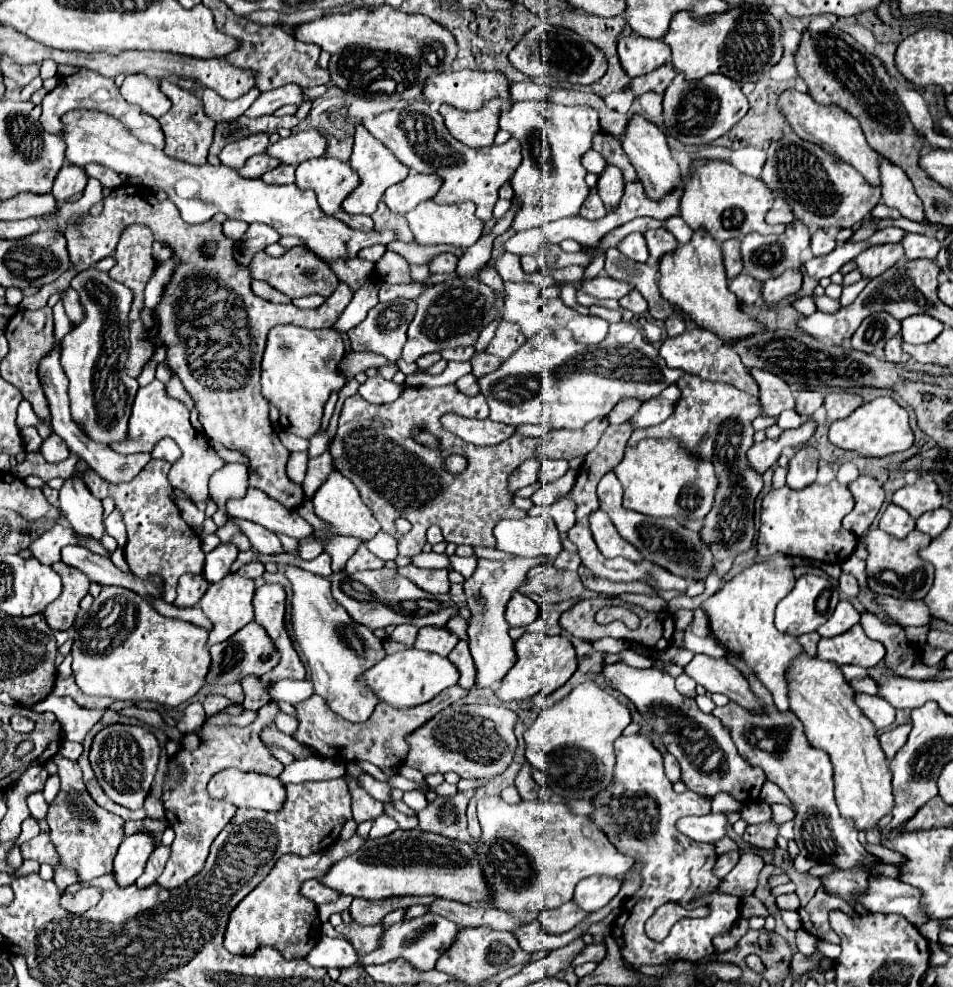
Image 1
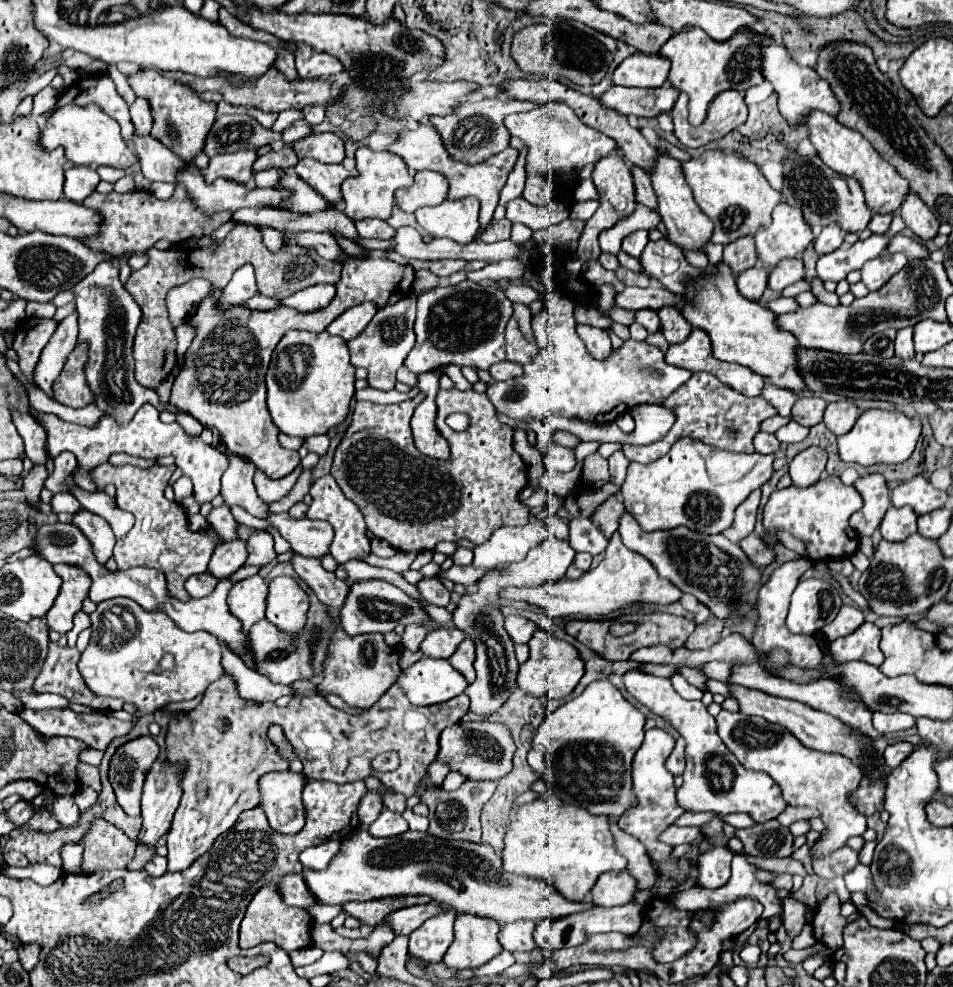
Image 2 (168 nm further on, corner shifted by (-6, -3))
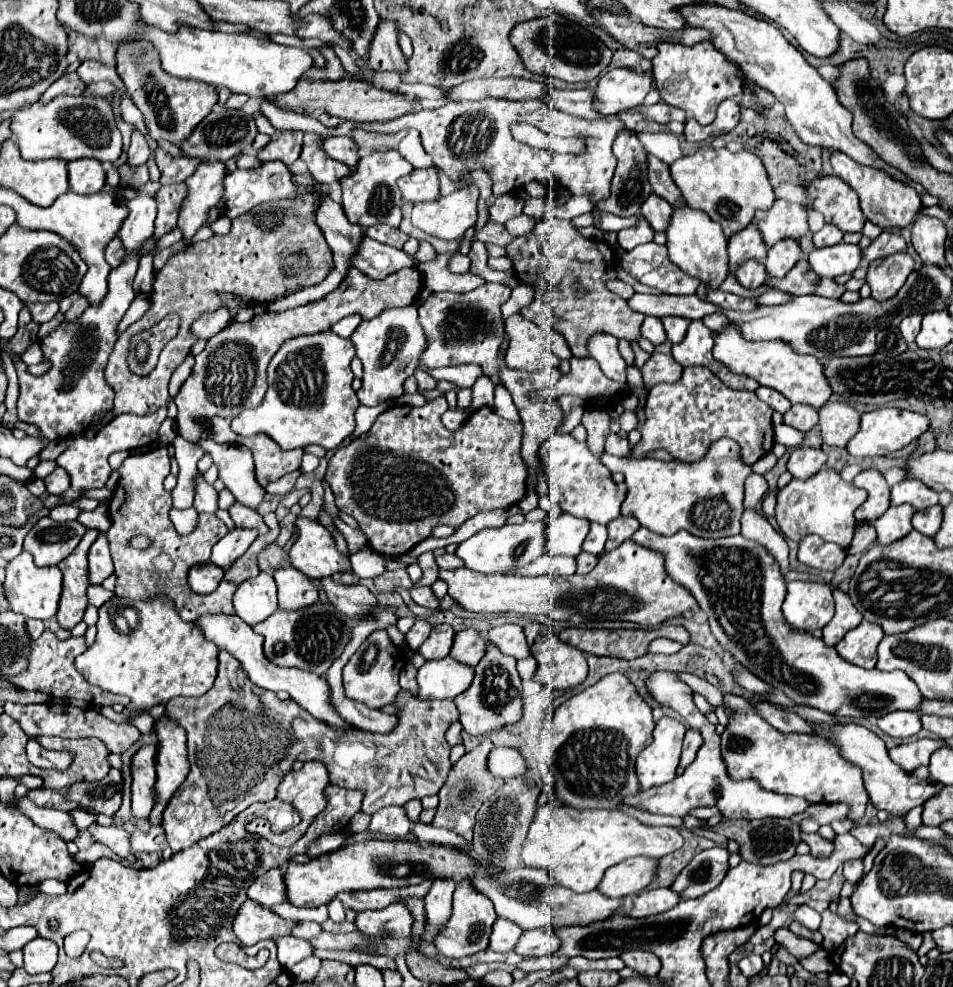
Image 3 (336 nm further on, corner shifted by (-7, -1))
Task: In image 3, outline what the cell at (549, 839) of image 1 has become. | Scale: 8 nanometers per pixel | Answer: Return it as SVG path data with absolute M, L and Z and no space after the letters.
M548 801L546 805L538 807L534 821L530 825L528 837L520 847L520 859L526 867L540 867L546 869L560 885L576 891L586 893L598 887L604 871L624 859L630 857L654 857L660 859L684 845L684 837L680 829L676 827L646 827L640 821L620 813L620 811L608 811L608 809L572 809L566 805L560 805L558 801Z

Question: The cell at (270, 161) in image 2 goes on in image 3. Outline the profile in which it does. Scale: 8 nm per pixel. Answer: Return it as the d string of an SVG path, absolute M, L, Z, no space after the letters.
M284 131L284 133L276 133L274 141L270 141L262 151L258 151L258 159L262 163L266 161L282 161L288 167L300 157L302 151L302 131Z

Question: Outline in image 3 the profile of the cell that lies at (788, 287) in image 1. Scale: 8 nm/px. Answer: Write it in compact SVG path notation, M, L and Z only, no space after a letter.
M784 239L784 243L776 243L776 247L768 249L768 257L764 261L768 275L782 279L800 261L800 255L800 245L794 239Z

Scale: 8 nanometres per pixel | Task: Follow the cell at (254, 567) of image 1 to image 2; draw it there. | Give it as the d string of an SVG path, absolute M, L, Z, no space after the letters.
M255 531L249 539L247 539L247 549L249 549L249 559L247 565L257 565L257 567L265 567L271 559L275 559L275 551L273 551L273 537L267 531Z

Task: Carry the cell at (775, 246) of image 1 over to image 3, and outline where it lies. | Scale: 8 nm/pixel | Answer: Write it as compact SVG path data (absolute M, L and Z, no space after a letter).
M776 199L772 209L756 211L756 225L764 237L766 247L782 239L798 241L808 233L808 209L798 203Z

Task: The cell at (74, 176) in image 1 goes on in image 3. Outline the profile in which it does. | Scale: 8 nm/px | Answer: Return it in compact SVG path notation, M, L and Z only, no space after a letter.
M78 159L68 163L70 191L78 195L98 193L104 185L104 179L106 179L104 167L96 159Z

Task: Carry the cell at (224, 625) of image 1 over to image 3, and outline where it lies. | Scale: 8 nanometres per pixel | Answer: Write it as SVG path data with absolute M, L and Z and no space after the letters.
M260 573L258 577L246 579L238 585L232 599L236 615L248 625L256 625L278 609L276 601L276 583L272 575Z

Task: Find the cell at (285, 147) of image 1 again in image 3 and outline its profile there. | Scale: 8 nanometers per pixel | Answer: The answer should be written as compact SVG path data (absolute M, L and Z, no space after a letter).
M326 137L322 149L328 157L348 167L354 167L358 163L358 147L350 137Z

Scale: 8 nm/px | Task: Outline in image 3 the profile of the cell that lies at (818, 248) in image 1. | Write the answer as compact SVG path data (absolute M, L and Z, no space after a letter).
M824 225L818 233L814 233L814 245L816 247L830 247L830 245L838 245L842 241L842 231L834 225Z

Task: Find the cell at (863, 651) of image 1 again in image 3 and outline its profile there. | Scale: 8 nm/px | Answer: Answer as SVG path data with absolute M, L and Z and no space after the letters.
M862 621L856 629L844 635L844 639L836 645L836 649L846 661L860 665L864 669L872 669L876 665L876 647L882 641L882 637L884 631L880 625Z

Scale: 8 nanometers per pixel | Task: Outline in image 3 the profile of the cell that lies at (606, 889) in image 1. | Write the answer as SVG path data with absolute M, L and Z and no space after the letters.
M648 857L626 859L624 863L618 863L616 867L610 867L604 873L598 891L612 899L624 895L638 895L654 879L656 867L658 861Z

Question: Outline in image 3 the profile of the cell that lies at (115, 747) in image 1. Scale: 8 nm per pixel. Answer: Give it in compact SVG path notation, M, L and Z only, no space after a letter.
M144 745L136 751L130 763L132 775L132 815L148 819L148 811L152 809L152 783L156 781L154 771L156 745Z

